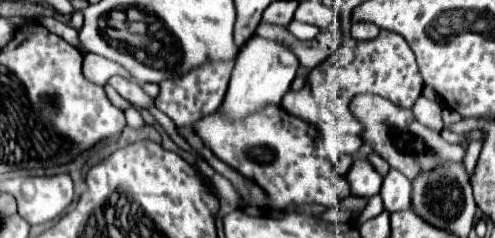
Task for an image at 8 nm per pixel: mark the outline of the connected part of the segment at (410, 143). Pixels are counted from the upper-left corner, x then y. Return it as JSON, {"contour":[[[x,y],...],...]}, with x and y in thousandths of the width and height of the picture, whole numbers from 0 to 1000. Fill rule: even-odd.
{"contour":[[[723,395],[707,429],[707,471],[719,487],[719,504],[735,538],[727,563],[731,597],[743,605],[756,639],[764,639],[788,689],[788,706],[800,706],[828,756],[836,756],[848,723],[873,714],[901,672],[929,681],[937,664],[937,639],[941,639],[937,613],[905,605],[901,588],[893,588],[893,571],[885,555],[848,521],[832,487],[832,462],[800,454],[800,437],[788,437],[788,420],[780,420],[772,403]]]}

